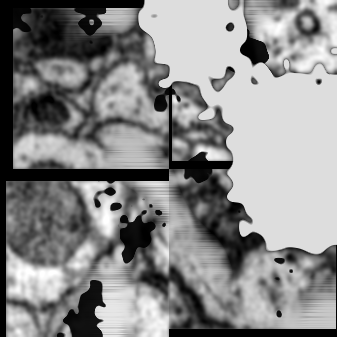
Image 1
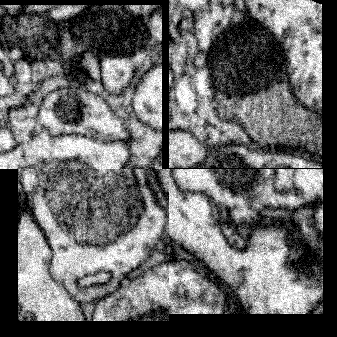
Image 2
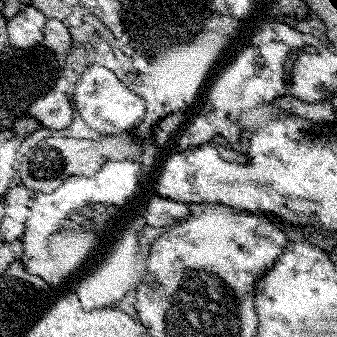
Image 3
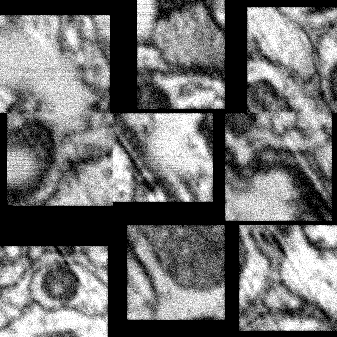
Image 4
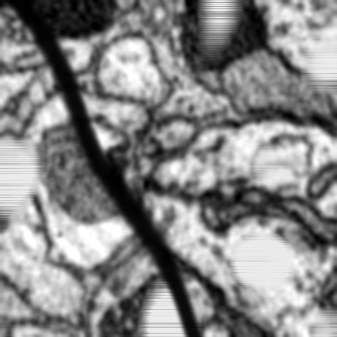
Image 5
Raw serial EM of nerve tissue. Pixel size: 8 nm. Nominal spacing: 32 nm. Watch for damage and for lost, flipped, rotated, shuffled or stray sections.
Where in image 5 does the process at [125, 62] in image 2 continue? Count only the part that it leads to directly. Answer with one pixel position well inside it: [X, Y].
[74, 54]

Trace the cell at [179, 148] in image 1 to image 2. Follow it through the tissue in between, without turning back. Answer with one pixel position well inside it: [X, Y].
[175, 150]

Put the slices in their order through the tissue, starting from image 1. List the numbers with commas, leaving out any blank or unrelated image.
1, 5, 3, 4, 2

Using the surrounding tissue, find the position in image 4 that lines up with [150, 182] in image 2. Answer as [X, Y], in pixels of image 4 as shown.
[251, 234]

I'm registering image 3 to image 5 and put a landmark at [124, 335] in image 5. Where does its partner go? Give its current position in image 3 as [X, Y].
[195, 331]

